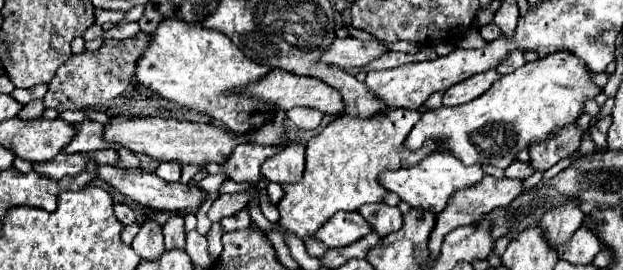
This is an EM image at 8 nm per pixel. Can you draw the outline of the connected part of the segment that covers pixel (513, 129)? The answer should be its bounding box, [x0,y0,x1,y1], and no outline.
[404,52,602,168]

